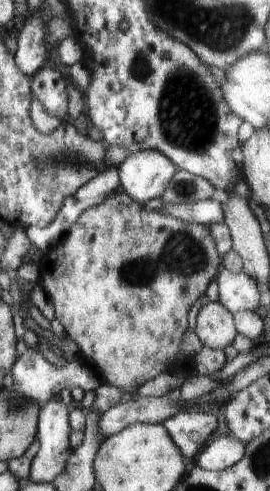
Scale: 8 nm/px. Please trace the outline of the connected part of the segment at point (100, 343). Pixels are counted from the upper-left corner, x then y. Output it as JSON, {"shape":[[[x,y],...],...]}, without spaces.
{"shape":[[[121,189],[109,194],[98,206],[86,209],[68,229],[67,235],[59,241],[57,247],[49,248],[39,256],[38,265],[40,284],[54,305],[54,317],[63,325],[66,337],[72,339],[73,343],[77,345],[83,359],[81,359],[81,363],[86,362],[87,365],[97,369],[103,382],[121,389],[126,396],[136,394],[137,389],[143,383],[157,377],[164,371],[190,367],[189,359],[179,352],[179,345],[183,341],[183,335],[189,329],[189,322],[197,305],[203,301],[207,286],[215,279],[222,265],[222,259],[218,254],[213,236],[205,224],[184,222],[173,216],[165,215],[161,211],[146,211],[143,206]]]}

